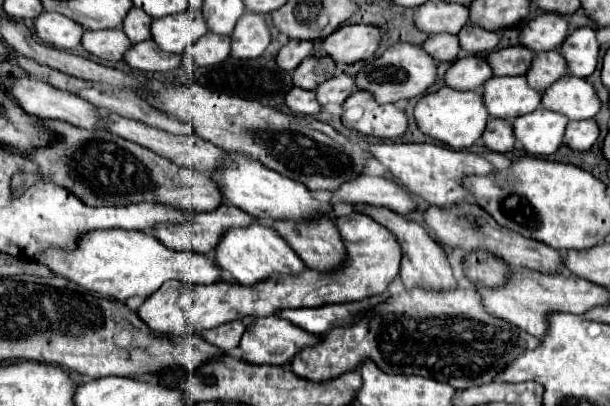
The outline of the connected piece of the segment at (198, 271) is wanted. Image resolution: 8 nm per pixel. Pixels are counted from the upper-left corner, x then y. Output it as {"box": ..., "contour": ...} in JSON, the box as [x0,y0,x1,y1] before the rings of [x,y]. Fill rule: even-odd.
{"box":[34,229,220,301],"contour":[[[96,229],[82,233],[74,249],[48,247],[34,261],[88,291],[114,297],[116,301],[126,301],[134,295],[148,297],[170,279],[184,283],[214,283],[220,279],[220,271],[210,257],[196,251],[172,251],[160,245],[152,235],[126,229]]]}

